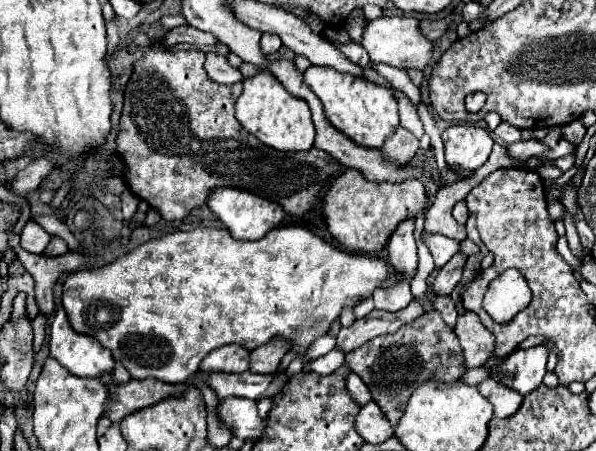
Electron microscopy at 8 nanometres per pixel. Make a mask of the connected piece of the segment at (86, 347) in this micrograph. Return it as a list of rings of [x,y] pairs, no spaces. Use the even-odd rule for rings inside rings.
[[[63,308],[57,310],[50,326],[49,350],[51,358],[63,364],[75,376],[99,378],[113,370],[113,356],[95,338],[87,334],[77,334]]]

